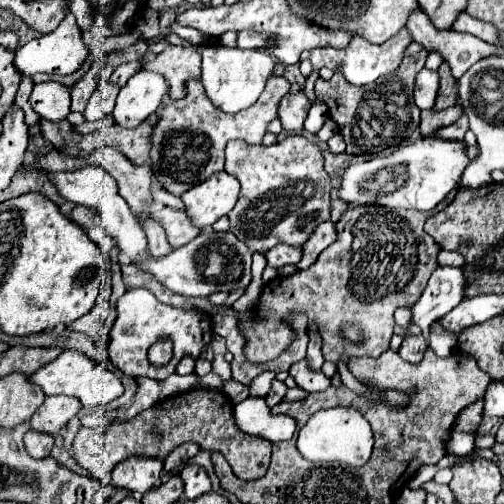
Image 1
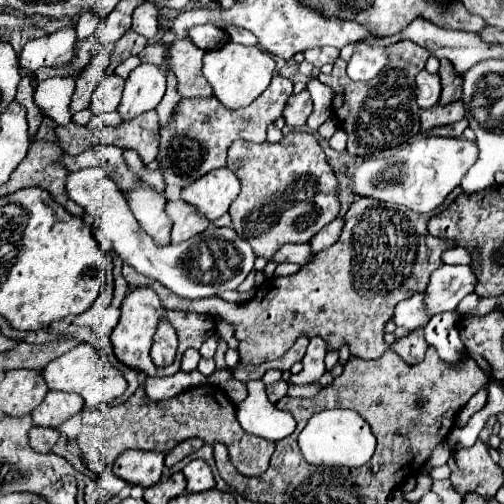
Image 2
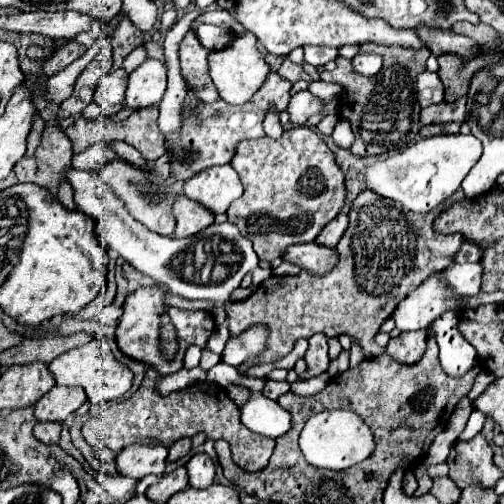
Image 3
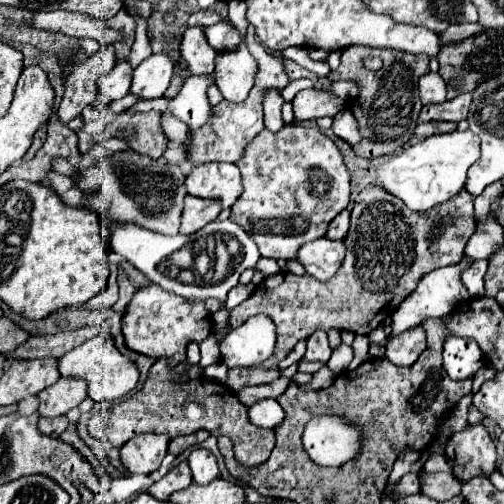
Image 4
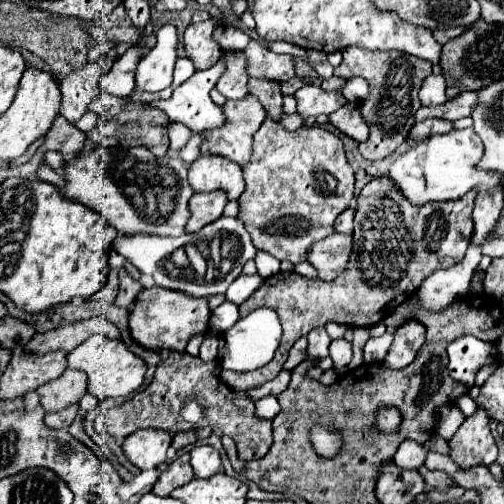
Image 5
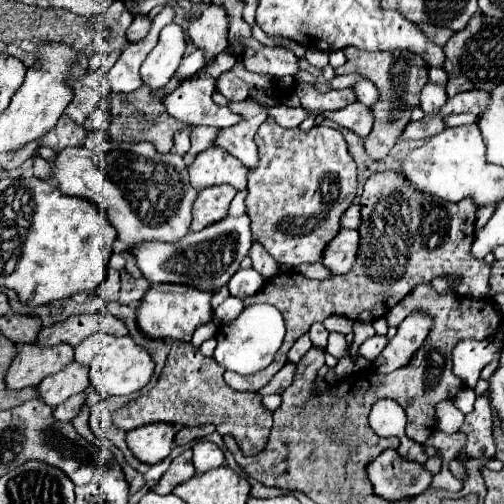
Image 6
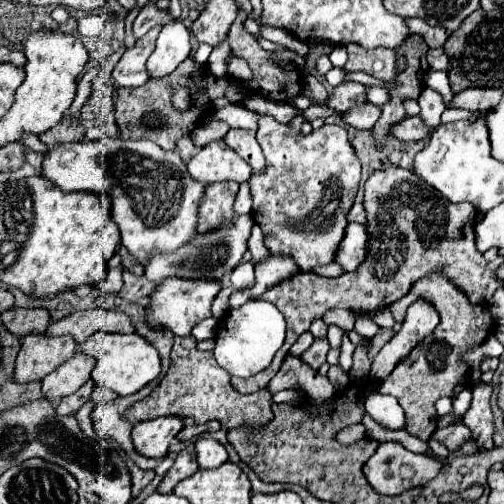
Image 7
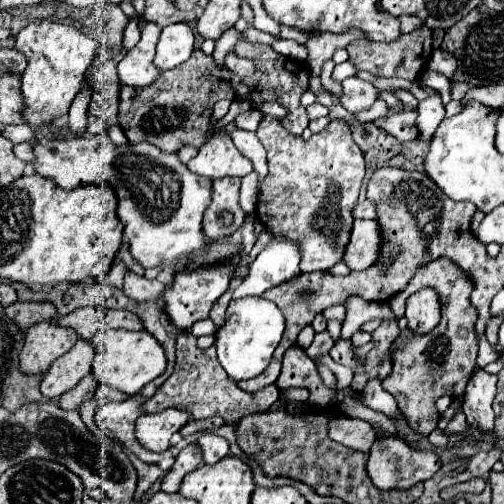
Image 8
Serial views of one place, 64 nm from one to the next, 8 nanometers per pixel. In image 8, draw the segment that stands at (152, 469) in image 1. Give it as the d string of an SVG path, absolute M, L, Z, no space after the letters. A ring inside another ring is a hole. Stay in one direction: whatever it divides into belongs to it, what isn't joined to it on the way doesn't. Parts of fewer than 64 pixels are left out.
M168 408L152 416L140 416L136 420L136 440L150 452L164 452L170 446L170 438L188 422L188 412Z

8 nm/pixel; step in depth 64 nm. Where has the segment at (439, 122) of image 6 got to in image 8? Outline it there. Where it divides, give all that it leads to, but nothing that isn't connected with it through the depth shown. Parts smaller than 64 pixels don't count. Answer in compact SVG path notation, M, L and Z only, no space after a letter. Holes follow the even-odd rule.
M404 110L396 116L380 118L374 122L378 128L384 128L390 136L394 136L400 142L410 142L418 138L418 128L416 128L416 110Z

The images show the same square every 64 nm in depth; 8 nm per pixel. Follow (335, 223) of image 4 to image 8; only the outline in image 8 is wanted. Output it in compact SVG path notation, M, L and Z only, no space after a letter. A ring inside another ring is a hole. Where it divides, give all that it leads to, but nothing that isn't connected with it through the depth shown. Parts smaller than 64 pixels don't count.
M362 200L362 202L358 202L358 204L354 206L354 210L352 210L352 216L354 216L354 218L372 220L372 218L376 216L376 210L374 210L374 206L372 206L368 200Z

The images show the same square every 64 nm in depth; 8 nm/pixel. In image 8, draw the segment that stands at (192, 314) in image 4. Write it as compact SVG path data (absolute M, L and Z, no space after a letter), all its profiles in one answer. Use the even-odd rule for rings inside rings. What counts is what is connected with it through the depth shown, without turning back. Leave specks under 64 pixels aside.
M212 266L212 268L196 268L196 270L184 270L174 274L172 284L162 294L162 308L170 322L178 330L190 330L194 322L206 320L210 314L212 304L228 290L228 284L232 280L236 266Z

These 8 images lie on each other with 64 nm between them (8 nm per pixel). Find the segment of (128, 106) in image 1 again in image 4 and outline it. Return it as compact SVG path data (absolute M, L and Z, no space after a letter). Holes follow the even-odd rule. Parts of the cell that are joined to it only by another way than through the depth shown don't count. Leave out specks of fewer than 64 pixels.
M152 54L132 72L130 92L142 100L162 98L170 86L174 64L166 54Z

